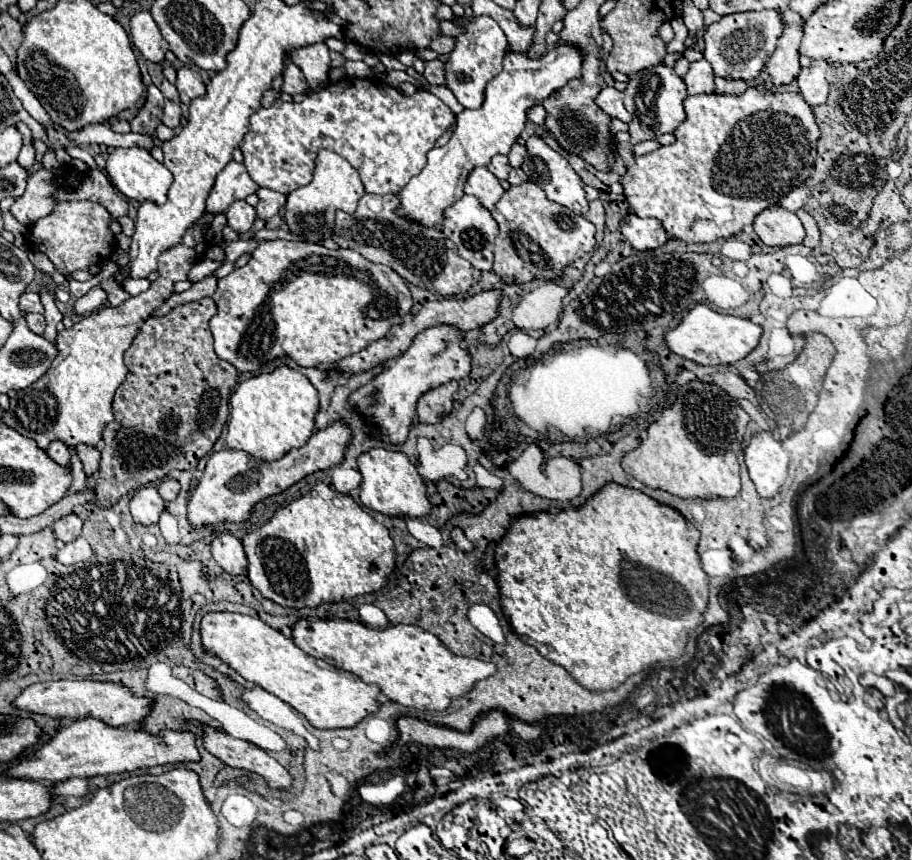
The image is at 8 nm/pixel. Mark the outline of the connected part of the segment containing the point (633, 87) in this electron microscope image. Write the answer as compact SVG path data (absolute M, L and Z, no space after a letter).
M664 64L630 76L628 88L624 90L624 106L632 114L632 122L628 130L632 136L630 142L640 144L644 140L658 140L658 136L674 132L674 128L678 128L686 120L686 112L684 112L686 96L688 94L684 80L678 78L676 72Z

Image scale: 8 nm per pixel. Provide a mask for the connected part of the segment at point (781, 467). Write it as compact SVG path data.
M758 432L744 450L750 478L762 498L774 498L788 476L790 454L772 432Z

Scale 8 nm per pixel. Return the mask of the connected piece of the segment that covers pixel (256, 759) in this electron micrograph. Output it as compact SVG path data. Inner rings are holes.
M194 722L196 726L200 726L204 730L204 746L210 754L214 754L216 758L220 758L226 766L230 768L238 768L238 770L244 770L244 772L252 772L252 774L258 774L266 780L266 784L274 790L290 790L292 788L292 776L290 772L278 764L266 750L254 746L252 742L246 742L246 740L236 740L232 736L228 736L226 732L220 732L220 730L214 730L210 726L204 726L204 724L198 724Z

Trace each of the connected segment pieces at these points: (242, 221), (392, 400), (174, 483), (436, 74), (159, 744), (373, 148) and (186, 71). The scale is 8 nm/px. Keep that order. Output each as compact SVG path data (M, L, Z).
M236 200L234 204L230 204L226 218L228 218L228 226L232 230L236 230L238 234L246 234L256 220L256 210L250 204L246 204L244 200Z
M436 326L420 332L412 346L396 358L394 364L384 368L378 376L374 376L368 384L354 390L346 404L356 410L370 426L370 438L382 440L386 444L404 444L408 438L410 426L416 418L416 402L418 398L450 380L462 380L470 374L472 356L468 348L462 348L464 334L456 326Z
M162 480L162 482L158 484L158 494L160 494L166 502L174 500L174 498L178 496L178 492L180 492L178 480Z
M432 60L432 62L426 62L424 78L426 78L428 84L434 84L434 86L446 86L446 62L444 62L444 60Z
M84 718L64 722L58 734L28 754L20 764L8 770L10 776L28 778L38 782L62 782L68 778L92 778L100 774L120 774L138 768L150 768L170 762L198 762L200 752L196 748L196 734L188 730L160 730L158 734L146 730L124 730L104 724L98 718Z
M342 78L322 88L322 92L312 92L300 104L282 102L278 98L270 108L260 108L254 112L240 150L244 154L244 166L250 178L258 186L282 194L290 194L312 180L314 156L318 156L318 150L322 148L344 156L358 170L366 192L398 194L408 180L418 174L418 170L424 166L426 152L434 148L436 140L450 128L454 120L454 112L440 98L426 90L416 90L412 96L404 96L378 78Z
M180 68L180 70L178 70L176 88L178 88L180 100L182 100L184 104L190 104L194 98L206 94L206 86L204 86L204 82L202 82L202 76L200 76L198 72L194 72L192 68Z

